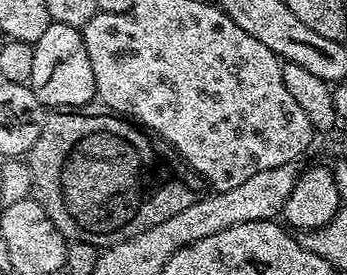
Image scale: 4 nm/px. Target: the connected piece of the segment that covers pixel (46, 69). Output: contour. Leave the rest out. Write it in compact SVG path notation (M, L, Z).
M50 21L47 32L43 32L43 36L33 43L33 51L35 61L28 85L32 86L38 100L44 102L46 107L85 108L92 103L89 101L97 98L95 72L91 72L91 60L78 27Z

